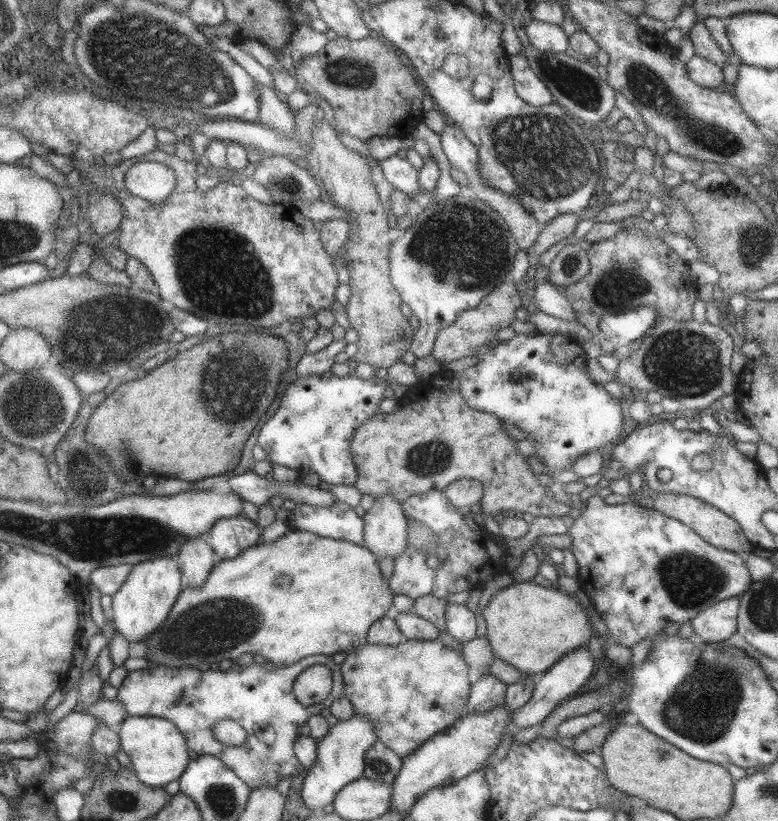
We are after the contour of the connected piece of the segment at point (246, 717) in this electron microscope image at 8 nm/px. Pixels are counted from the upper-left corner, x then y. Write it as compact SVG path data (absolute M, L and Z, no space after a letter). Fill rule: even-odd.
M312 654L308 657L289 664L289 666L275 666L265 660L263 666L259 663L251 663L251 666L239 666L235 661L226 671L218 669L198 670L196 667L182 666L181 668L169 668L168 666L149 666L134 671L127 672L121 684L116 688L116 699L123 705L128 716L147 716L163 718L174 724L175 728L181 732L185 738L185 746L199 755L217 757L226 768L235 773L242 782L245 782L249 789L261 788L261 786L271 786L275 788L282 776L299 774L305 769L293 753L293 742L299 736L299 727L307 722L309 716L319 713L322 708L328 706L338 698L343 697L343 679L340 673L340 664L333 662L331 657L324 654ZM312 664L322 664L330 668L332 674L332 689L329 696L326 696L317 704L303 706L296 701L292 686L293 681L300 672L303 672ZM231 719L240 724L245 730L246 740L241 746L223 746L215 740L211 734L213 727L219 720Z

